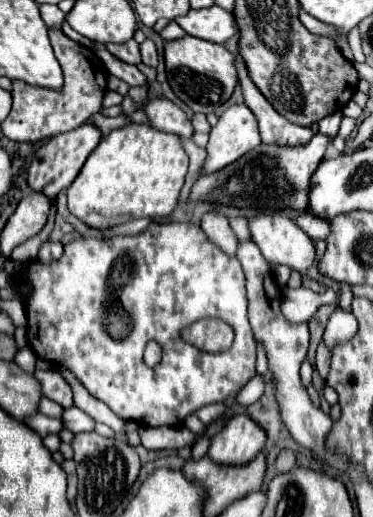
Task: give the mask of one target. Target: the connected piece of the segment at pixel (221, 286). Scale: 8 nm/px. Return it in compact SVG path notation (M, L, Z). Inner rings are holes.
M166 222L166 224L152 224L150 228L146 228L142 234L138 236L112 236L112 238L78 238L70 244L64 246L64 256L52 264L42 264L42 262L30 262L24 270L24 282L30 286L28 292L28 302L26 302L26 312L28 312L28 340L32 350L36 352L38 358L48 360L48 362L56 362L56 364L64 364L68 366L80 380L82 384L90 390L90 394L94 394L98 400L102 400L104 404L108 404L108 408L118 414L120 418L132 418L142 426L180 426L184 422L184 418L192 412L196 412L198 408L206 406L206 404L216 404L216 402L224 402L230 394L238 396L240 390L248 384L250 378L256 376L256 340L246 316L246 288L244 288L244 272L242 266L236 258L226 256L220 248L216 248L214 244L208 242L208 238L204 236L204 232L200 230L200 226L194 224L178 224L178 222ZM110 276L116 278L118 286L110 286ZM200 318L220 318L224 322L228 322L234 328L234 342L228 350L224 352L202 352L196 346L188 344L182 340L182 328L194 324ZM150 340L158 342L162 348L162 360L158 366L148 368L142 360L144 354L144 344L148 344Z

